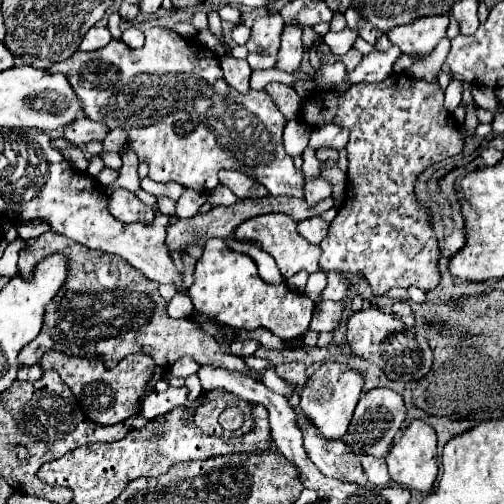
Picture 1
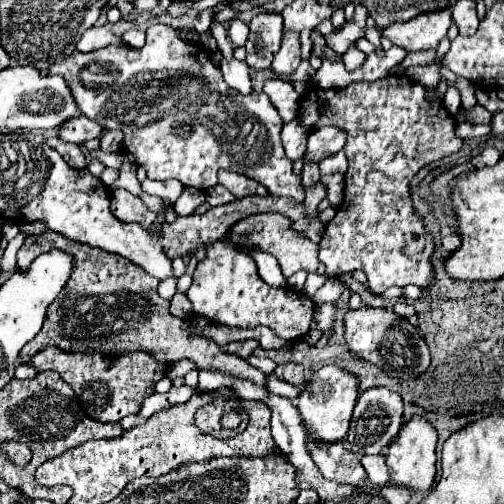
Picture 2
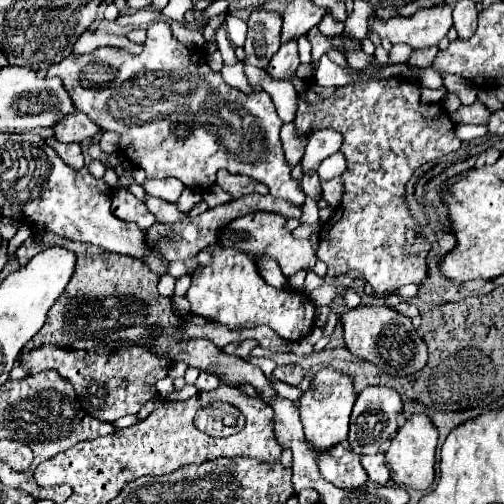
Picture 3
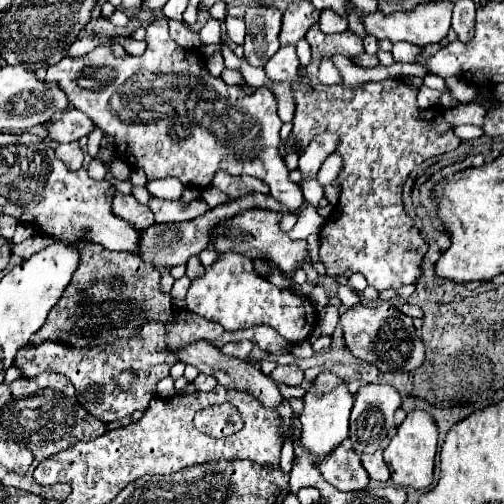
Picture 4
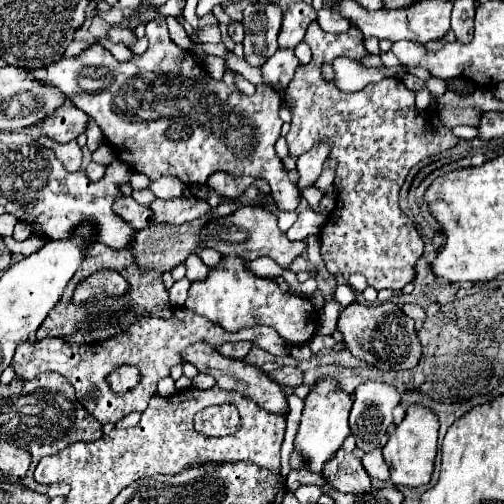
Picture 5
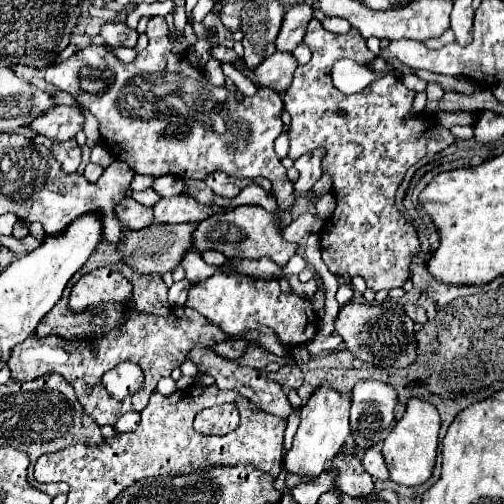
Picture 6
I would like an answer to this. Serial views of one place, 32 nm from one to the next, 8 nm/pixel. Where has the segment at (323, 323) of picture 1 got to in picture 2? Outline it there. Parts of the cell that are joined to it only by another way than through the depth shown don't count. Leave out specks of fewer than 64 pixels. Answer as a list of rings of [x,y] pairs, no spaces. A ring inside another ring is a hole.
[[[322,304],[322,306],[316,306],[316,312],[314,312],[314,320],[312,320],[312,328],[318,328],[318,330],[328,330],[332,328],[334,324],[334,314],[336,314],[336,306],[334,304]]]

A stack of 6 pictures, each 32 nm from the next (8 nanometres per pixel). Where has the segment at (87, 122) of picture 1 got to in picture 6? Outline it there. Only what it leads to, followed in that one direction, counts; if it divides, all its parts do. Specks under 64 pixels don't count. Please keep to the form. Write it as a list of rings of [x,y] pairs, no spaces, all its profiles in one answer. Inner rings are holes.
[[[56,106],[56,108],[48,108],[44,116],[32,120],[30,130],[54,140],[68,140],[82,130],[82,124],[84,124],[84,116],[76,108]]]

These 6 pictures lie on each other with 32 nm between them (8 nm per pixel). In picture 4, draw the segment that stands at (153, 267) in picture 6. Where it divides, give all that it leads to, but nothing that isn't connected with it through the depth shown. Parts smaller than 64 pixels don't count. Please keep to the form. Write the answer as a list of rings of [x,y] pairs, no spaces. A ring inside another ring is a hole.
[[[250,194],[250,196],[242,196],[238,200],[230,200],[226,204],[220,204],[212,210],[208,210],[204,216],[198,216],[190,222],[182,222],[182,224],[152,224],[148,230],[140,232],[140,246],[138,248],[138,256],[146,262],[152,264],[158,270],[164,268],[172,268],[176,264],[186,264],[190,256],[198,254],[200,250],[204,250],[208,246],[208,236],[210,236],[210,228],[214,224],[218,224],[220,220],[232,218],[238,212],[246,210],[246,208],[264,208],[264,210],[276,210],[276,212],[288,212],[282,204],[278,204],[272,196],[264,196],[264,194]]]

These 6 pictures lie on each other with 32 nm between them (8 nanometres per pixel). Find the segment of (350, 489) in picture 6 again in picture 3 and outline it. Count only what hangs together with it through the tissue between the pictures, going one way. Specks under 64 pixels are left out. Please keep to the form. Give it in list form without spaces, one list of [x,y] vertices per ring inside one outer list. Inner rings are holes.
[[[336,444],[328,452],[316,456],[320,474],[338,488],[360,488],[368,482],[368,476],[360,464],[360,456]]]

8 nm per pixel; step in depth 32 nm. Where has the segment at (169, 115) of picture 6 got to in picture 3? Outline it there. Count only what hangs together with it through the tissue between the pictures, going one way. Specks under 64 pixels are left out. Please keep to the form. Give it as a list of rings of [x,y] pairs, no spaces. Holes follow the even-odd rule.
[[[158,20],[158,22],[154,22],[154,24],[148,26],[146,46],[144,46],[144,52],[142,52],[142,54],[132,56],[132,54],[128,54],[128,52],[124,52],[124,50],[120,52],[120,50],[116,50],[116,48],[112,48],[112,46],[96,48],[96,50],[90,52],[90,54],[84,54],[84,56],[68,56],[68,58],[64,58],[60,64],[54,64],[52,68],[48,68],[48,78],[60,78],[62,84],[64,84],[64,88],[66,88],[66,92],[72,96],[74,106],[76,106],[80,112],[84,112],[90,120],[94,120],[104,132],[116,132],[116,134],[120,136],[120,150],[118,150],[120,158],[134,162],[138,168],[144,168],[148,178],[168,178],[168,176],[174,176],[174,178],[178,178],[184,186],[206,190],[206,188],[210,188],[210,186],[214,184],[216,172],[218,172],[220,168],[224,168],[224,170],[228,170],[228,172],[248,174],[248,176],[252,176],[252,178],[264,182],[264,184],[270,188],[270,194],[272,194],[274,198],[288,200],[290,204],[300,204],[300,206],[304,204],[304,192],[302,192],[302,188],[300,188],[300,182],[296,182],[296,180],[290,178],[290,166],[288,166],[288,162],[284,160],[282,142],[280,142],[280,136],[278,136],[278,134],[280,134],[280,128],[282,128],[282,120],[280,120],[278,114],[276,114],[276,106],[274,106],[270,94],[268,94],[266,90],[252,92],[252,94],[244,94],[244,92],[240,92],[238,88],[228,86],[228,84],[222,80],[220,74],[216,74],[216,72],[210,70],[208,60],[206,60],[206,50],[204,50],[204,48],[194,50],[194,48],[190,48],[190,46],[182,46],[180,42],[176,42],[176,40],[172,38],[172,32],[170,32],[168,22],[164,22],[164,20]]]

